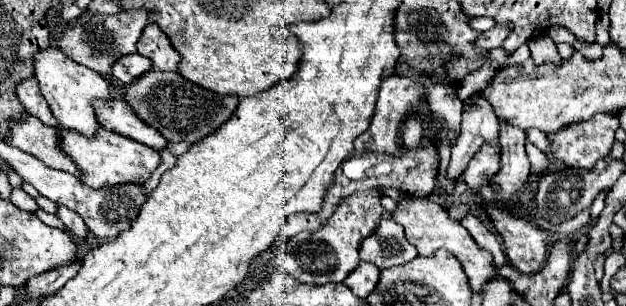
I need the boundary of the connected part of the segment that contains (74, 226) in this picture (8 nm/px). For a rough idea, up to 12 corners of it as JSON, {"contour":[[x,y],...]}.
{"contour":[[59,206],[57,218],[77,246],[83,246],[89,230],[81,216]]}

